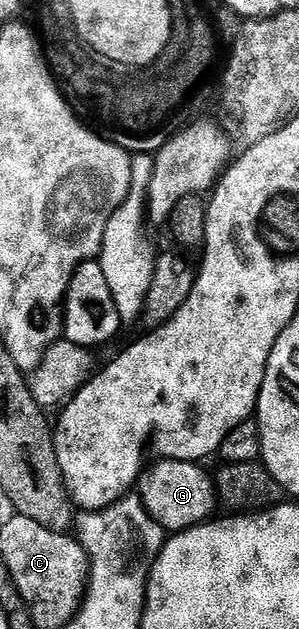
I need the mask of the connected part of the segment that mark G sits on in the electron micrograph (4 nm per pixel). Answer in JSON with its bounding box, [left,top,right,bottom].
[142,460,218,532]

